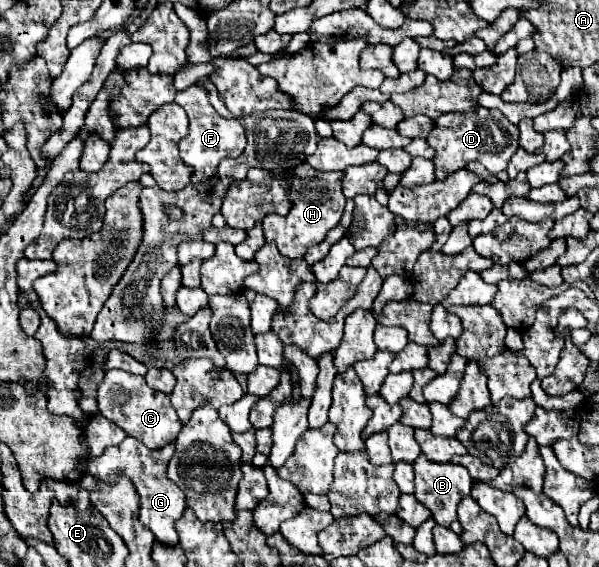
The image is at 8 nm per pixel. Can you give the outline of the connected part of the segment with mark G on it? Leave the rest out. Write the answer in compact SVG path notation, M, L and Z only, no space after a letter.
M126 437L120 445L110 447L102 455L88 459L88 473L94 475L96 479L106 481L106 485L114 485L114 477L130 477L130 481L134 481L136 493L140 497L138 519L142 521L146 529L150 529L156 535L156 539L162 545L170 545L170 547L178 545L178 533L176 533L174 523L178 521L178 517L182 517L186 509L184 493L180 491L176 483L172 483L166 477L166 467L168 467L172 453L174 453L174 443L158 451L150 451L146 445L138 445L134 437Z

